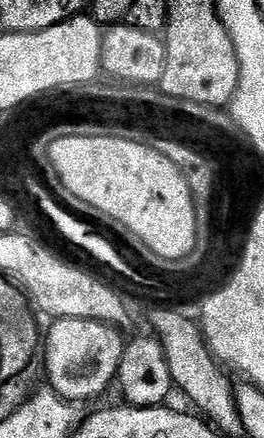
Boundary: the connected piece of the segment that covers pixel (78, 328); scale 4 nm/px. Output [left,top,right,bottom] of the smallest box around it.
[44,319,124,402]

